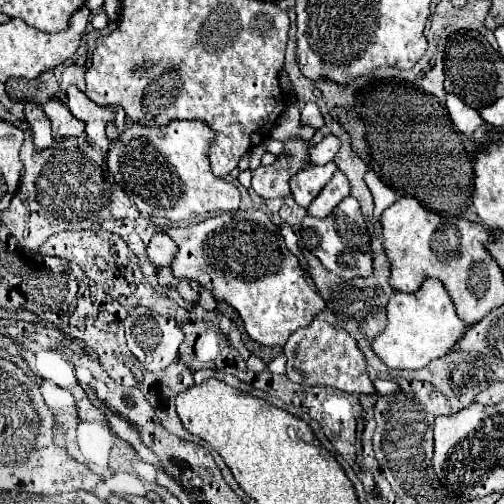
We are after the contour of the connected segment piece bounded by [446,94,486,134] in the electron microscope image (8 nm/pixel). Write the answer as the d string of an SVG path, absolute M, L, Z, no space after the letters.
M446 94L446 106L448 106L454 126L462 134L472 134L472 132L476 132L476 128L486 124L484 118L476 110L472 110L470 106L466 106L456 94Z

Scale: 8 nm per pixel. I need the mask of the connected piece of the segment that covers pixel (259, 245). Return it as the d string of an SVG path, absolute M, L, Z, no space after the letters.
M238 210L234 214L222 212L214 218L206 218L198 224L190 226L160 226L164 234L168 234L176 246L178 252L174 254L174 260L170 264L172 274L176 280L196 280L202 288L210 290L216 302L230 304L242 318L246 332L252 340L264 344L264 346L284 346L298 328L308 326L318 312L324 310L324 300L318 296L318 290L314 282L304 282L306 272L302 270L298 258L288 252L284 238L276 224L270 222L270 218L260 210Z

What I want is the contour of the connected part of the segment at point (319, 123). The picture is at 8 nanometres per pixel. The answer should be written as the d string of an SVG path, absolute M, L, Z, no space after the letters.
M304 104L302 106L302 112L300 112L300 124L302 126L312 126L312 128L322 128L324 126L324 118L322 118L322 114L320 114L320 110L318 110L318 106L314 106L314 104Z

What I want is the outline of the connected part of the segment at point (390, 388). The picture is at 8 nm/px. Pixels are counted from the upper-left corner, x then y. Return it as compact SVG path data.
M374 378L372 382L374 382L374 388L376 388L376 392L378 392L378 394L390 394L390 392L394 392L394 390L398 388L394 380L384 380L384 378Z

